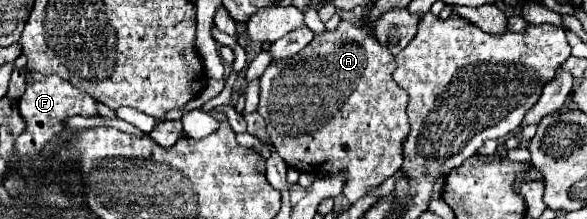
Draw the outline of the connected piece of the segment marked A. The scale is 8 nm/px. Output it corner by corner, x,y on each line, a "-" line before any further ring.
342,21
336,31
314,35
314,39
294,57
272,61
260,77
258,113
264,117
272,145
286,165
312,175
346,169
348,175
343,194
352,203
364,197
368,187
376,187
386,177
394,175
402,165
402,145
410,133
406,115
408,97
406,91
394,83
394,69
394,55
388,53
374,35
348,21

